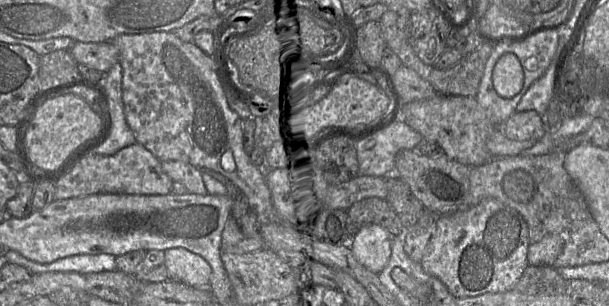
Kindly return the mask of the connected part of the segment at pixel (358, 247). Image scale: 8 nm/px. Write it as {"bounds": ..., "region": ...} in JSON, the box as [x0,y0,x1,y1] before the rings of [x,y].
{"bounds":[352,224,392,274],"region":[[[378,224],[364,225],[353,235],[352,253],[365,268],[379,274],[389,262],[392,238],[390,232]]]}

